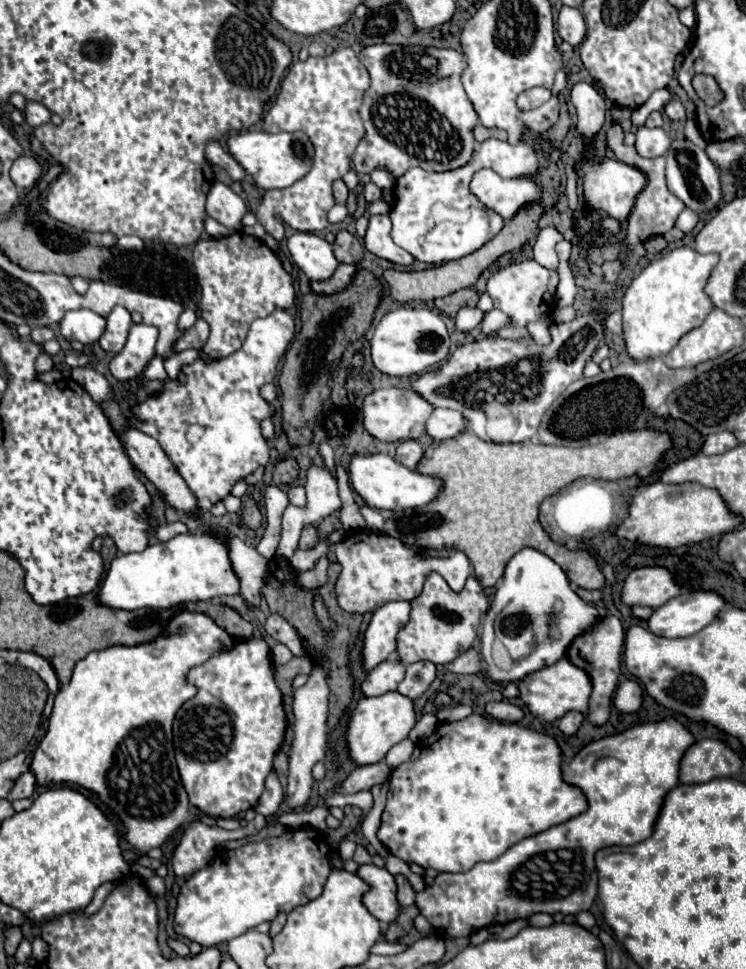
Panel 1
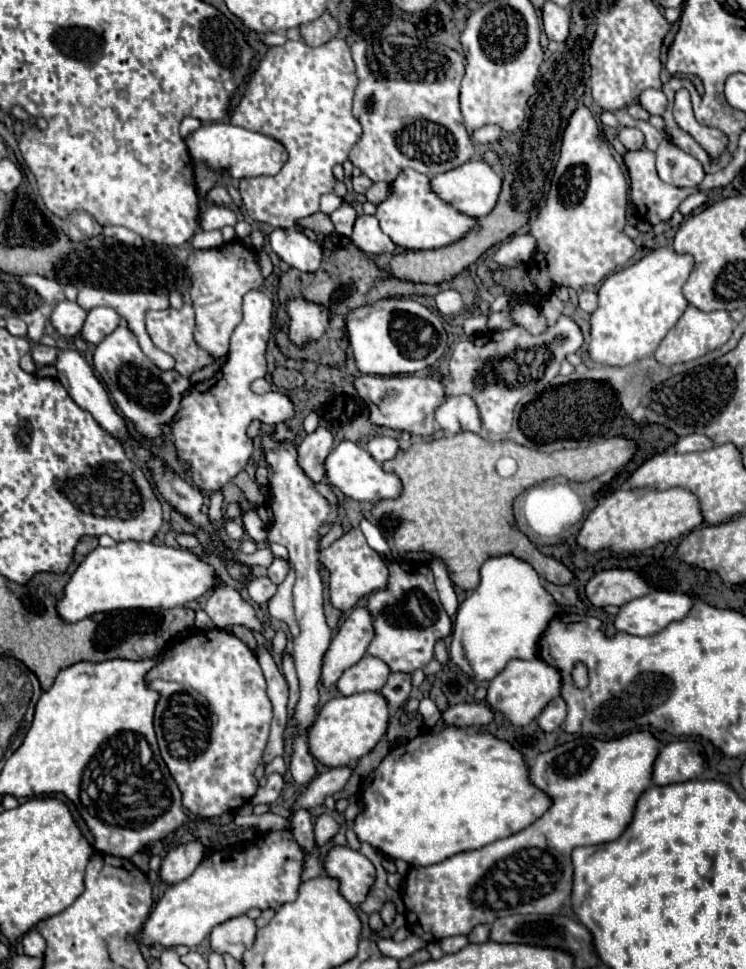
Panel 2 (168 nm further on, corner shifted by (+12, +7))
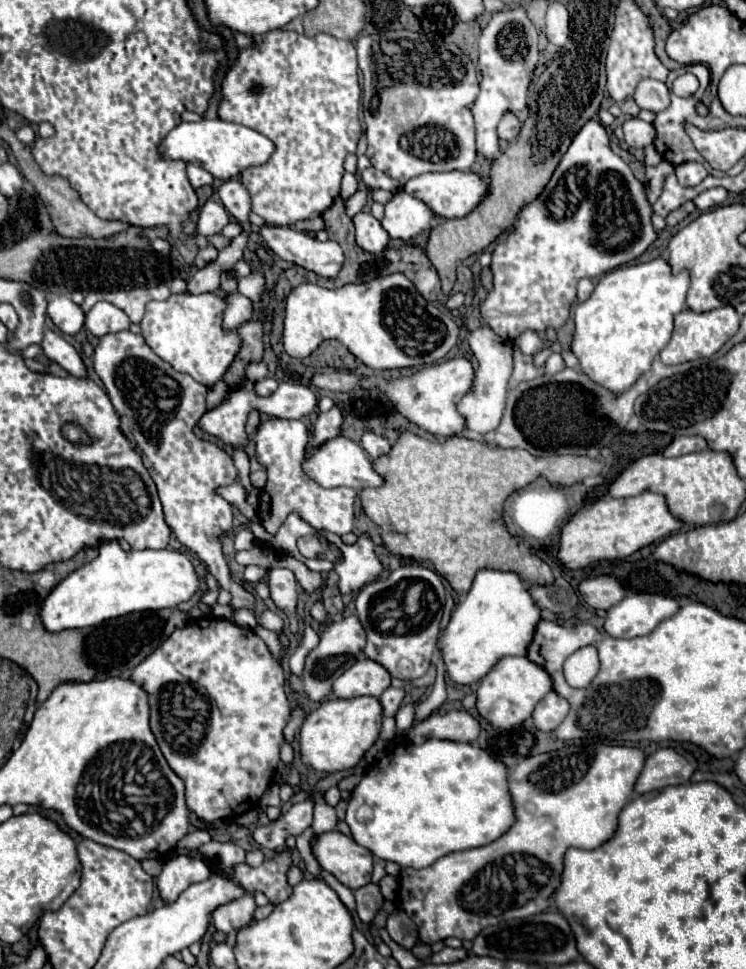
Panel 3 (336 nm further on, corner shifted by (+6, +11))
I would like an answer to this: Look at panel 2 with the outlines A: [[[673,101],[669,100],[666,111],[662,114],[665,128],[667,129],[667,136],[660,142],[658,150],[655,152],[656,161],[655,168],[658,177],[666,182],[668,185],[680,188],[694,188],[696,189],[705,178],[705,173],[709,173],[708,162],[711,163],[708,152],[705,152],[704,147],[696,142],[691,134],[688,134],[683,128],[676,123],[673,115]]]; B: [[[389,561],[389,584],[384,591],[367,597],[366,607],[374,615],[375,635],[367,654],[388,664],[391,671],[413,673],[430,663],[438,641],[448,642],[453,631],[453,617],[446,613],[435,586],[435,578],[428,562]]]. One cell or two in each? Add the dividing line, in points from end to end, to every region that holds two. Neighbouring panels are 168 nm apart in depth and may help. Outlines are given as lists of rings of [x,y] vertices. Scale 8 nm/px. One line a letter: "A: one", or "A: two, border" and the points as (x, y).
A: two, border (667, 135), (679, 147), (693, 155), (700, 162), (705, 172)
B: one

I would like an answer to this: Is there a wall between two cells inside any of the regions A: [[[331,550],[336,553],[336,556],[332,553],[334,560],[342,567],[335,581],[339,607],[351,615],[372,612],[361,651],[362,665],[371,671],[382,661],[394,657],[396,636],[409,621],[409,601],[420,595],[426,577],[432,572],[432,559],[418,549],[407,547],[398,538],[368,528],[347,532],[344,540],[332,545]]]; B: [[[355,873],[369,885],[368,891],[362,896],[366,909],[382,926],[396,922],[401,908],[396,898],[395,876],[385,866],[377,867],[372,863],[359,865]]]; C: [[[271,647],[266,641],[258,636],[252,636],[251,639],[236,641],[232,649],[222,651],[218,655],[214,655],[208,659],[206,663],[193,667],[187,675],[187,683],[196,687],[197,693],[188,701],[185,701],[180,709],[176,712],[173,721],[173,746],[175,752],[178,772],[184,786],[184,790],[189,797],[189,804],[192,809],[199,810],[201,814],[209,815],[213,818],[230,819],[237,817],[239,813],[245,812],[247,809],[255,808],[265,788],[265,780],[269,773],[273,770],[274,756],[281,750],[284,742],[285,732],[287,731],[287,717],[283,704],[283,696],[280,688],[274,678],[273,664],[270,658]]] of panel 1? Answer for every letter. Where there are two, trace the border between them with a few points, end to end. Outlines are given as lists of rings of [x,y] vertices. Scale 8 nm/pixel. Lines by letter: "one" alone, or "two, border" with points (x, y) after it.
A: two, border (408, 602), (406, 600), (392, 600), (378, 606), (372, 612)
B: one
C: one

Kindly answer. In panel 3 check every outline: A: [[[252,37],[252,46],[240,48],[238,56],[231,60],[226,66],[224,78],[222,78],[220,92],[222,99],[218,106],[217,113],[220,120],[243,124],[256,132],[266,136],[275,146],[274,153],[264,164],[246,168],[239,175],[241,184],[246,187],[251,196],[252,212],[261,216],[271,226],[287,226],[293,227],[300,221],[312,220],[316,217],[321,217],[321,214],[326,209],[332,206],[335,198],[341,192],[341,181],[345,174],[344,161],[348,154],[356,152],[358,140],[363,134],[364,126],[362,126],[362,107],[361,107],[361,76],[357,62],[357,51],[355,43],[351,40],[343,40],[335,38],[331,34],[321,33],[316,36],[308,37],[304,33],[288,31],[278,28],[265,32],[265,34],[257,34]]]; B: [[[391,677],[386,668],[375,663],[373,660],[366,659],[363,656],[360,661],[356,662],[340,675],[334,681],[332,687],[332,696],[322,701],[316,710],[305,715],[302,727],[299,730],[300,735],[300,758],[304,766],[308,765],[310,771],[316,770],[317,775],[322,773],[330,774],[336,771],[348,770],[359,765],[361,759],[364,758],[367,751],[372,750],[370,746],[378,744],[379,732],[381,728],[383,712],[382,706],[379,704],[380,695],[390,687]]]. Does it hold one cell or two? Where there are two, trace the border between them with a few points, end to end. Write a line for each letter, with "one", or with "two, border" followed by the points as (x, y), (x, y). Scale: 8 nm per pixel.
A: one
B: two, border (332, 696), (349, 698), (360, 695), (372, 695), (376, 699)

